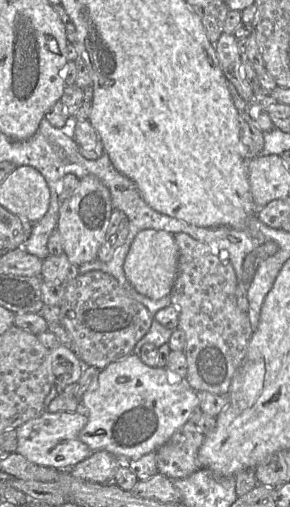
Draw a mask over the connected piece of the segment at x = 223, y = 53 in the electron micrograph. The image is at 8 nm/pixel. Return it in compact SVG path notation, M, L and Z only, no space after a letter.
M223 32L215 44L215 52L226 79L236 87L240 96L247 102L248 108L248 104L255 103L254 93L245 79L236 43L233 34Z

